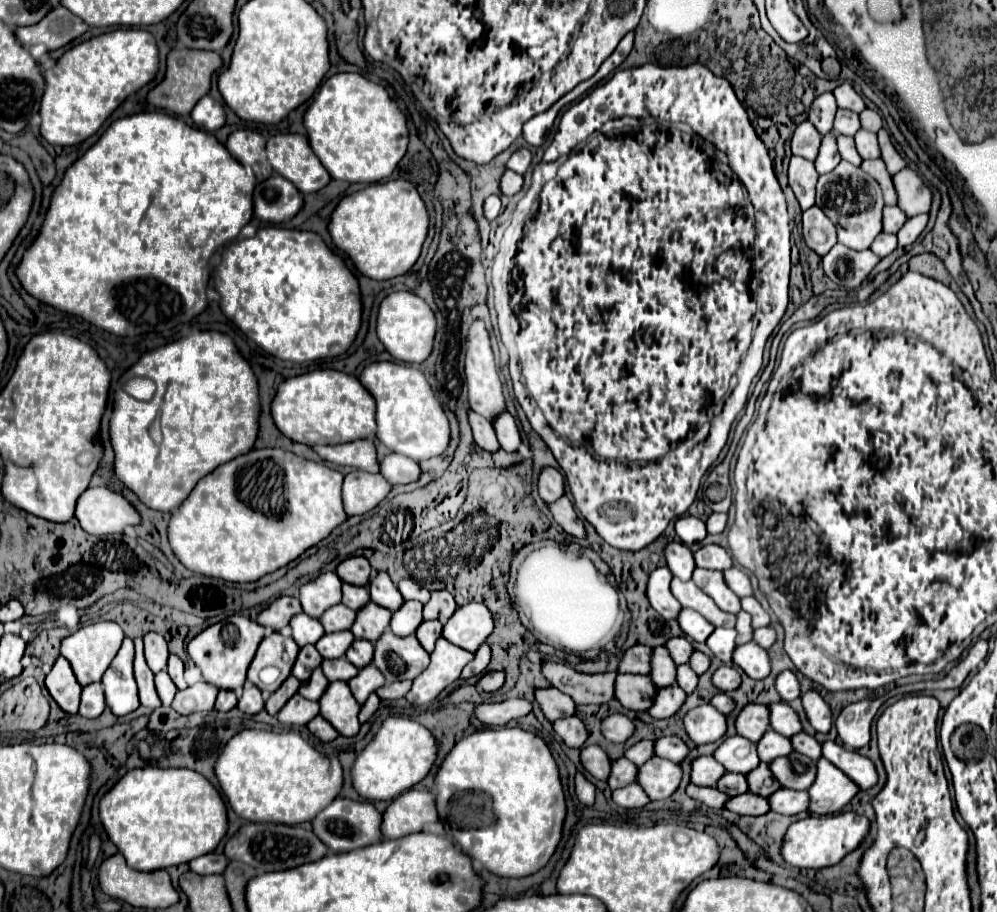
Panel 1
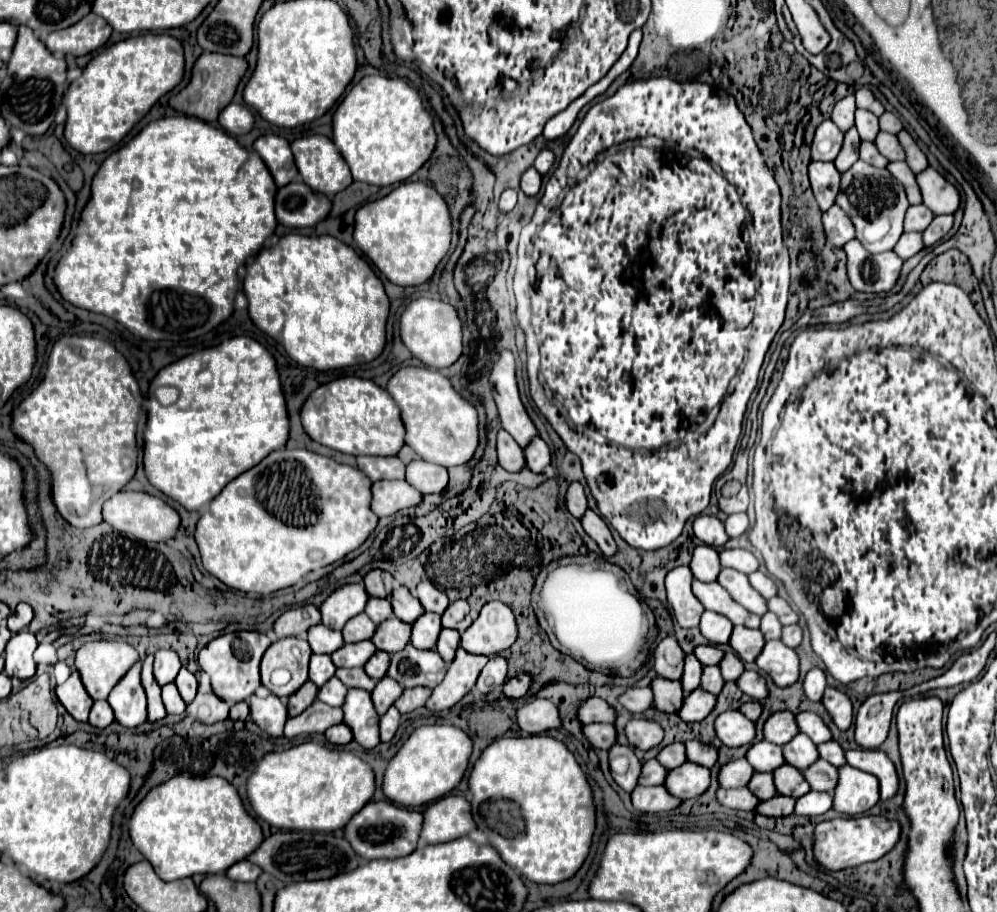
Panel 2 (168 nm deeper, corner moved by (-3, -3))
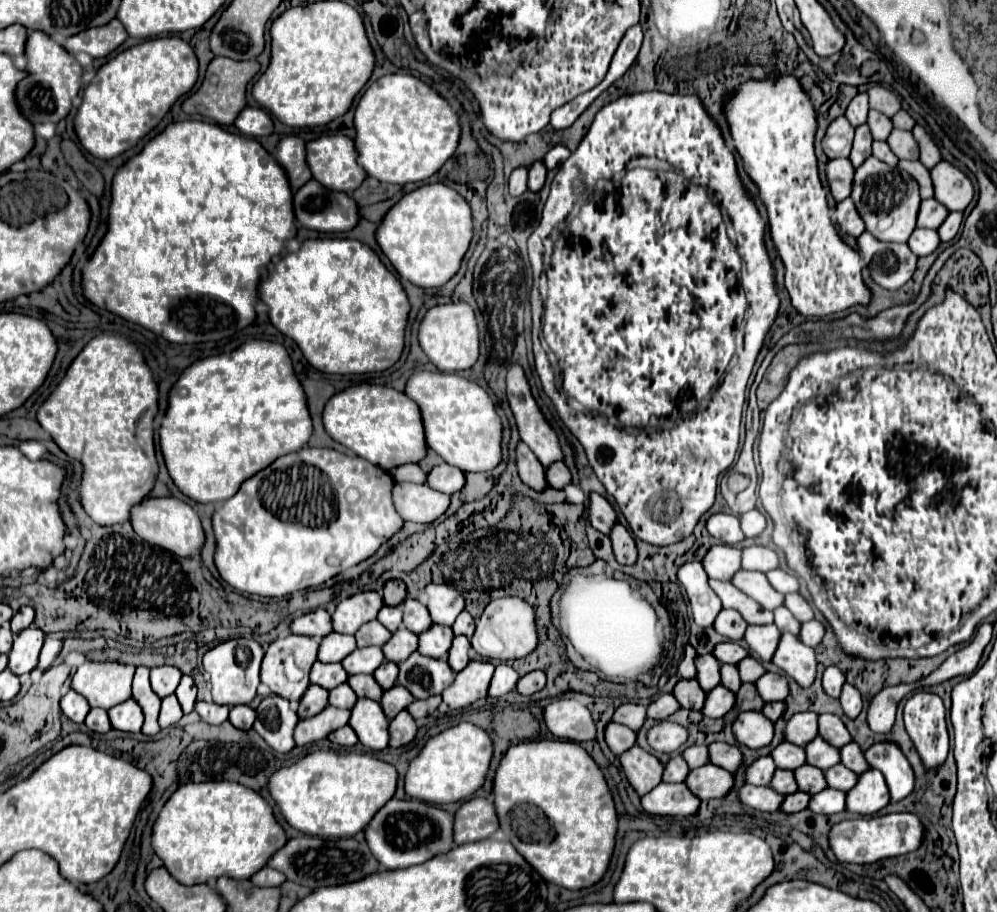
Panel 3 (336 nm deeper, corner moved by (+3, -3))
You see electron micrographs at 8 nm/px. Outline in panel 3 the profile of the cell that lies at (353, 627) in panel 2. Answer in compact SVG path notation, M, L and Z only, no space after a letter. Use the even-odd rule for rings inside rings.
M370 621L362 625L354 637L358 641L358 647L370 647L370 645L384 645L386 641L390 641L392 633L380 621Z

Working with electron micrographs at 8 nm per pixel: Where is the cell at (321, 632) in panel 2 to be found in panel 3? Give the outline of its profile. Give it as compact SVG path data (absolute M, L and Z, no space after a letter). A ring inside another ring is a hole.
M330 633L322 639L320 651L318 651L318 661L322 663L340 663L354 651L358 645L352 635L342 635L342 633Z

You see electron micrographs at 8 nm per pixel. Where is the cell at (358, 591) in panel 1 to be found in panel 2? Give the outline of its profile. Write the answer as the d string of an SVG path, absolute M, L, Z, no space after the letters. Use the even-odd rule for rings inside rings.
M370 597L364 613L378 625L378 623L382 623L384 619L388 619L388 617L392 615L392 607L390 607L390 601L388 601L388 599Z

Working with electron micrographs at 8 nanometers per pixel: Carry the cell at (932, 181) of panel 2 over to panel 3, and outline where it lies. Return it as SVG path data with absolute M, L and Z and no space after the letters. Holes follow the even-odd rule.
M942 161L932 169L932 181L936 189L934 197L950 211L964 211L974 199L972 179L948 161Z

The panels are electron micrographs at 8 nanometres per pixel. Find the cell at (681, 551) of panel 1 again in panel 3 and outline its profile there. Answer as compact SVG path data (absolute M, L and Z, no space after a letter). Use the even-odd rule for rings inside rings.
M716 545L704 557L704 569L710 579L730 581L734 573L742 569L742 547L738 545Z

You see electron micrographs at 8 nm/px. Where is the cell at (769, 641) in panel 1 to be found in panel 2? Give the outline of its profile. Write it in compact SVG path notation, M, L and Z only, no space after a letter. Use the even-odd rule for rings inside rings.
M788 625L788 627L782 629L780 641L784 641L784 645L796 647L800 643L800 639L802 639L802 629L798 625Z

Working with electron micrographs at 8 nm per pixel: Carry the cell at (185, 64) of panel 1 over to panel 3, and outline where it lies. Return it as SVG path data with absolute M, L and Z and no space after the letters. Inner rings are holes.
M216 57L208 65L202 87L184 101L182 111L190 115L196 113L202 117L210 117L220 125L234 125L238 113L246 107L246 87L258 71L260 71L260 63L256 59L254 61L232 61L226 57Z

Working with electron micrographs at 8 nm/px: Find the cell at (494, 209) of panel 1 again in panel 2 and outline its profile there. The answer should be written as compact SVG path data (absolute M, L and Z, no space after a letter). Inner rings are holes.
M506 189L502 195L500 195L500 201L498 201L498 209L502 213L508 213L512 211L516 205L516 191L514 189Z

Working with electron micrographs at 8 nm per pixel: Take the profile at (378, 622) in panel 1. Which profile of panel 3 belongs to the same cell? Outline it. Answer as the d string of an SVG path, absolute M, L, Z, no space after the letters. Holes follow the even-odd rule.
M398 629L392 639L382 647L384 655L388 661L406 661L406 657L410 657L410 653L414 653L418 649L418 635L410 633L408 629Z

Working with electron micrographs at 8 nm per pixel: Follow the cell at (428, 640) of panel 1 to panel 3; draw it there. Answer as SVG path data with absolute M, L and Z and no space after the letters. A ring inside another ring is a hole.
M464 635L456 637L454 643L452 643L452 649L450 649L450 653L448 653L448 663L450 663L450 667L452 667L456 673L462 671L462 669L468 665L468 661L470 661L468 651L470 651L470 639L464 637Z

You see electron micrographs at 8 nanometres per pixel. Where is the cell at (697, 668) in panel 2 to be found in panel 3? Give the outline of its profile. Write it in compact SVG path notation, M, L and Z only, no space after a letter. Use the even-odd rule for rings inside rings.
M700 653L696 657L696 667L698 667L698 681L704 691L708 692L716 685L720 685L720 667L722 663L714 659L712 653Z

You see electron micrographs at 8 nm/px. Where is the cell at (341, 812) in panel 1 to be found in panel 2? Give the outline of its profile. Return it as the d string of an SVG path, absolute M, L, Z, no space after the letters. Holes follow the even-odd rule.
M372 801L356 815L352 815L348 827L344 827L344 839L366 861L404 857L406 853L412 853L420 843L420 823L422 815L418 811L408 811L406 807L398 807L390 801Z

